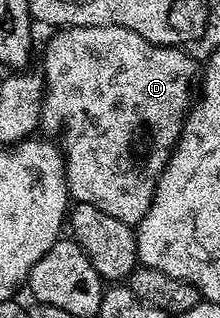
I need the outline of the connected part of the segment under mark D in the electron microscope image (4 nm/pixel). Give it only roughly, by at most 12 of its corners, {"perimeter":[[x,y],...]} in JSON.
{"perimeter":[[121,26],[43,52],[67,194],[138,226],[196,61]]}

